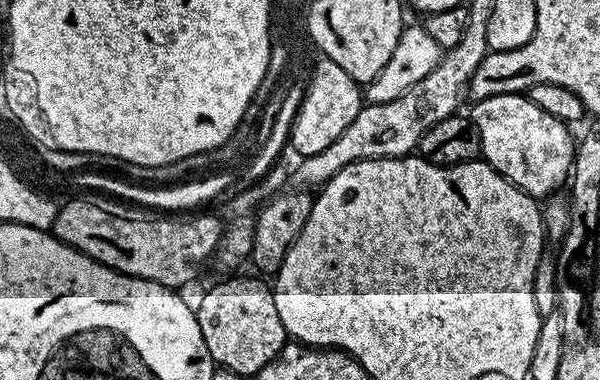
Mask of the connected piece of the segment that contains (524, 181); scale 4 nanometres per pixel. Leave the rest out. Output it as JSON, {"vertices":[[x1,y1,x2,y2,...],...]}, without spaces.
{"vertices":[[510,92,497,94,484,100,474,101,475,109,469,112,475,121,481,138,481,156,492,168,496,168,510,184,516,184,525,194,536,198,551,198,556,195,559,187,568,183,573,172,577,151,576,137,571,137,572,129,563,121,553,118,553,114,545,114,541,106,531,100,530,95]]}

